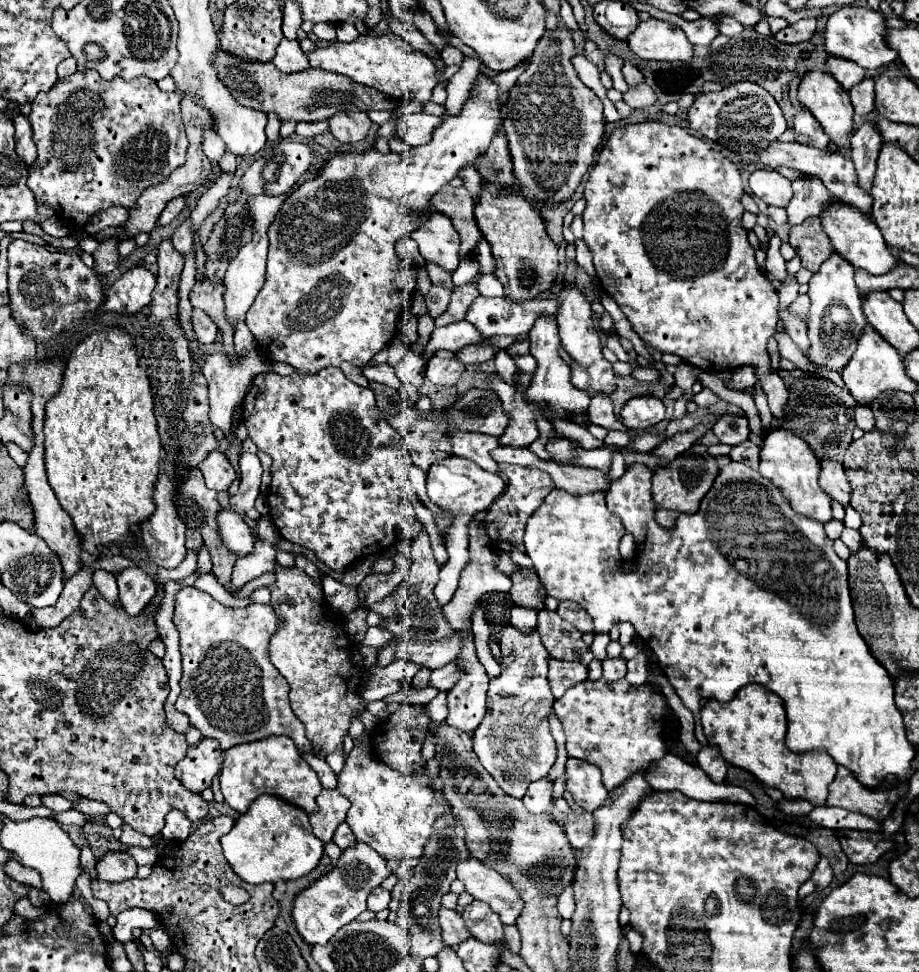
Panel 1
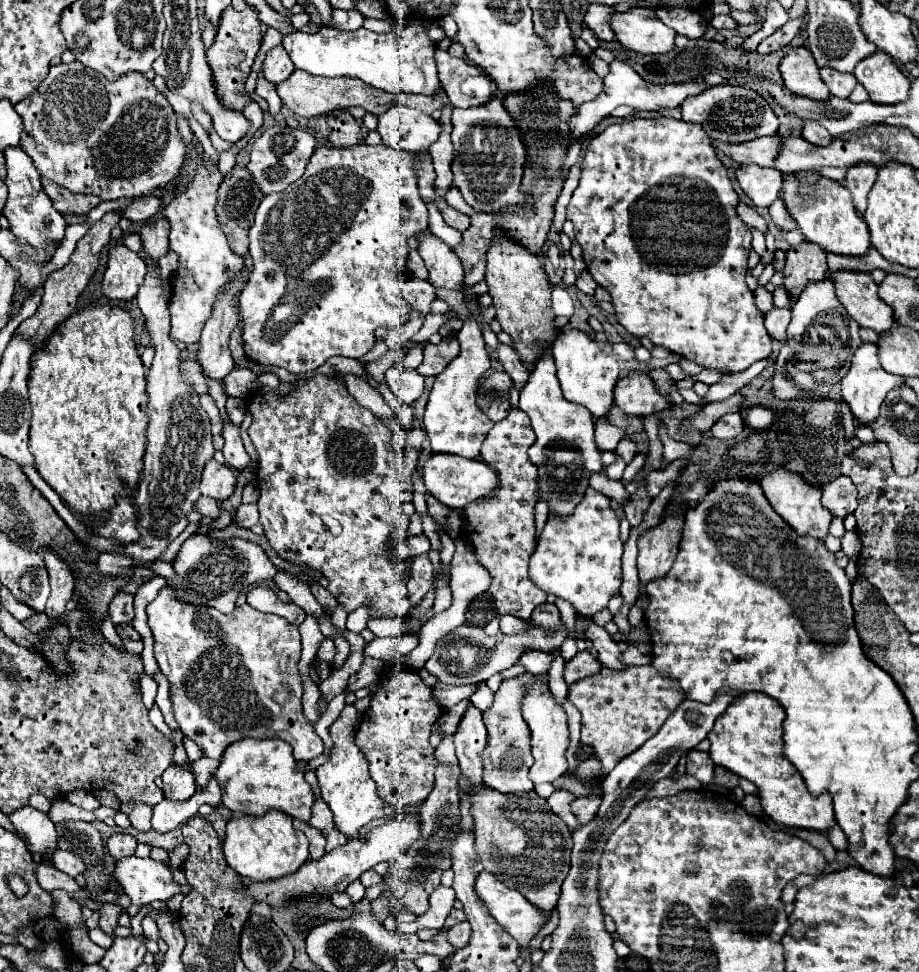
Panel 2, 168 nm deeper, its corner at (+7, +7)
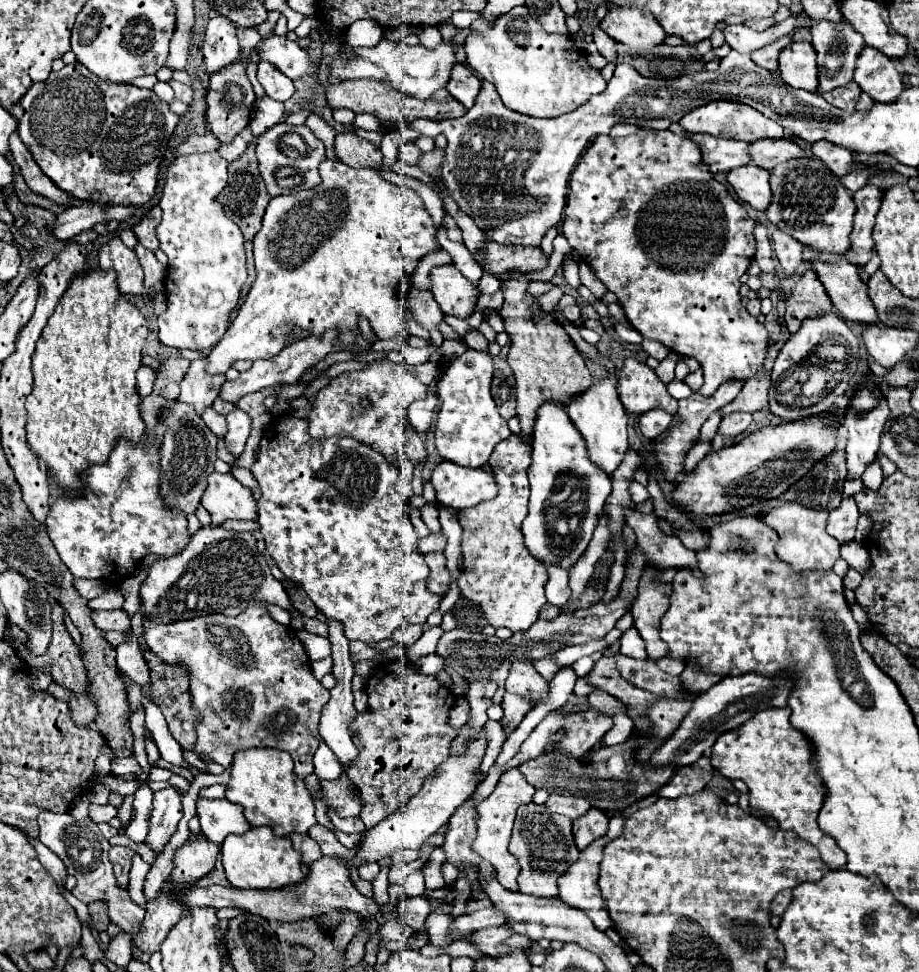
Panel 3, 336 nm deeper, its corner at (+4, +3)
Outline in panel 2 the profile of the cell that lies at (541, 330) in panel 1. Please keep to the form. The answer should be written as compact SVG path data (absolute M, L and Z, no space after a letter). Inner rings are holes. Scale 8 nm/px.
M544 355L530 373L528 383L520 391L520 409L530 417L532 429L538 437L532 449L528 449L528 459L540 469L538 501L548 503L548 517L568 517L568 513L572 513L586 495L590 477L604 471L600 449L594 441L592 417L582 405L564 401L550 355Z

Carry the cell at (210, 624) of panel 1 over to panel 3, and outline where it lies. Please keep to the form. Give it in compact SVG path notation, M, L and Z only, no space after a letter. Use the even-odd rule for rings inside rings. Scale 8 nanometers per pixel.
M251 605L237 617L215 613L171 623L155 623L145 617L143 627L145 641L159 659L169 661L171 665L185 665L189 671L189 691L193 705L201 715L195 725L197 741L193 745L199 755L205 755L211 761L229 767L233 753L239 749L275 747L287 751L293 757L295 773L301 779L313 773L313 755L319 745L317 723L323 705L329 701L329 689L325 689L313 677L305 647L291 625L281 625L271 619L267 609Z

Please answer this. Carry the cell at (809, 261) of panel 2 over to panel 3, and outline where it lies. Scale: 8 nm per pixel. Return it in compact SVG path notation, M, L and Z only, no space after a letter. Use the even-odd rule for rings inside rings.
M807 269L799 281L795 283L791 295L785 299L785 319L789 333L795 333L801 327L801 321L805 317L817 315L819 311L831 311L831 299L827 291L823 289L823 283L819 281L817 273L813 269Z

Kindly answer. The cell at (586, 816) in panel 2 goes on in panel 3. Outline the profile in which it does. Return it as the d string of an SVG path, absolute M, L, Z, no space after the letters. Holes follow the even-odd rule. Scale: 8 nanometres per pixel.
M591 807L583 817L575 819L573 835L575 835L575 845L579 847L579 851L583 851L591 841L601 837L603 833L607 833L607 823L609 823L609 817L595 807Z

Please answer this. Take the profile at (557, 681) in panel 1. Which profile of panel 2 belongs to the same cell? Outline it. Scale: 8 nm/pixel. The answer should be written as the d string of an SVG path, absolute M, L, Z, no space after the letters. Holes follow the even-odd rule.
M582 651L582 653L578 653L570 663L566 663L564 681L566 681L568 685L572 685L572 683L576 683L576 681L580 681L580 679L584 679L584 677L590 677L590 675L600 673L600 669L602 669L600 661L598 661L592 653Z

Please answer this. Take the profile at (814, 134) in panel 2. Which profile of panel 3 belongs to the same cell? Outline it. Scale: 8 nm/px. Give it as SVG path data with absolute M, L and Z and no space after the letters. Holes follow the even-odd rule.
M817 141L815 145L811 145L811 151L815 157L819 157L835 175L845 175L849 173L849 165L853 161L853 153L839 147L839 145L831 145L831 141Z

